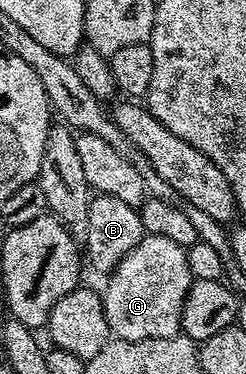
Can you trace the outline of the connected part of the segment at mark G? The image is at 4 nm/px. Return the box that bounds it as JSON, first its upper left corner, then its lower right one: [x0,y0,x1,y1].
[103,234,192,341]

